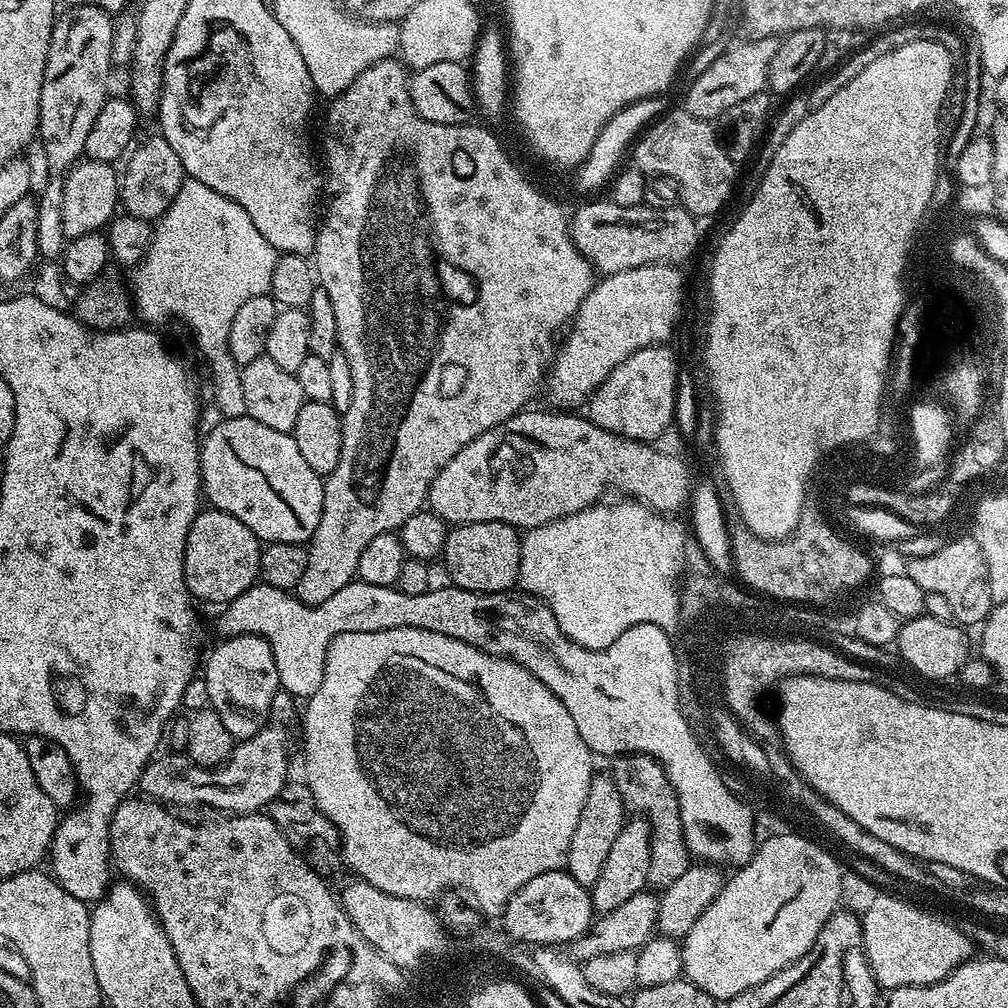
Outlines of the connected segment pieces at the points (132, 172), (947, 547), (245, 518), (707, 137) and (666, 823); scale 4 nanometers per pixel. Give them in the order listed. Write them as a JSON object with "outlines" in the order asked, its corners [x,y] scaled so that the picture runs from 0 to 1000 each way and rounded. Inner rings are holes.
{"outlines":[[[[162,135],[153,136],[138,143],[126,154],[123,171],[121,167],[119,182],[119,199],[122,209],[137,218],[153,220],[163,214],[170,200],[183,183],[185,172],[177,153],[173,153],[169,143]]],[[[967,531],[952,532],[949,536],[934,539],[927,550],[906,552],[900,557],[899,566],[917,588],[935,589],[944,606],[944,615],[953,621],[975,620],[986,602],[982,589],[982,577],[978,565],[978,554],[974,554],[974,542],[970,542]]],[[[247,412],[215,418],[203,433],[201,430],[198,440],[198,478],[205,499],[218,508],[232,510],[259,538],[305,541],[319,514],[321,476],[300,455],[290,430],[268,427]]],[[[663,109],[659,111],[630,140],[629,151],[630,149],[630,166],[636,167],[643,175],[669,177],[669,181],[673,181],[675,202],[686,214],[691,216],[697,216],[697,214],[703,214],[703,216],[709,215],[714,207],[722,201],[724,192],[728,189],[728,184],[732,179],[731,164],[727,163],[725,157],[718,151],[718,145],[714,141],[711,128],[703,120],[696,117],[688,117],[688,113],[678,109],[672,109],[672,111]]],[[[624,748],[606,755],[605,769],[613,788],[617,788],[620,803],[634,808],[643,814],[645,823],[645,867],[644,878],[657,883],[670,875],[685,859],[685,846],[677,827],[677,812],[673,792],[661,772],[659,762],[649,752]]]]}

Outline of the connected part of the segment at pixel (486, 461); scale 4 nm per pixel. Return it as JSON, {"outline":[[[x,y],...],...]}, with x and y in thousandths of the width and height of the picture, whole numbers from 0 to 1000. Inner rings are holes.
{"outline":[[[521,407],[502,419],[482,427],[470,435],[429,476],[423,497],[424,507],[435,510],[441,520],[470,518],[502,518],[513,526],[533,524],[575,508],[596,495],[602,484],[616,484],[620,493],[630,494],[640,504],[652,510],[671,510],[684,499],[688,472],[683,469],[675,452],[662,452],[651,442],[634,437],[622,437],[597,427],[579,411],[564,411],[560,407],[528,409]]]}

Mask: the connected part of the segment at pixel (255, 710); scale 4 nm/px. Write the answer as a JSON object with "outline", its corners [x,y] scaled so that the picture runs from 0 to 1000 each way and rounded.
{"outline":[[[226,631],[222,633],[222,636],[219,637],[218,640],[215,641],[214,644],[211,645],[210,648],[206,651],[206,656],[201,656],[200,659],[200,671],[202,667],[202,687],[206,689],[205,697],[209,702],[213,704],[216,708],[216,712],[220,712],[220,717],[224,719],[224,724],[228,724],[228,728],[234,735],[247,734],[252,728],[256,728],[260,725],[268,714],[269,707],[269,697],[272,696],[272,690],[274,687],[279,686],[278,682],[278,666],[276,665],[276,661],[274,660],[274,650],[270,647],[270,642],[268,641],[268,637],[264,637],[259,633],[259,631]]]}

